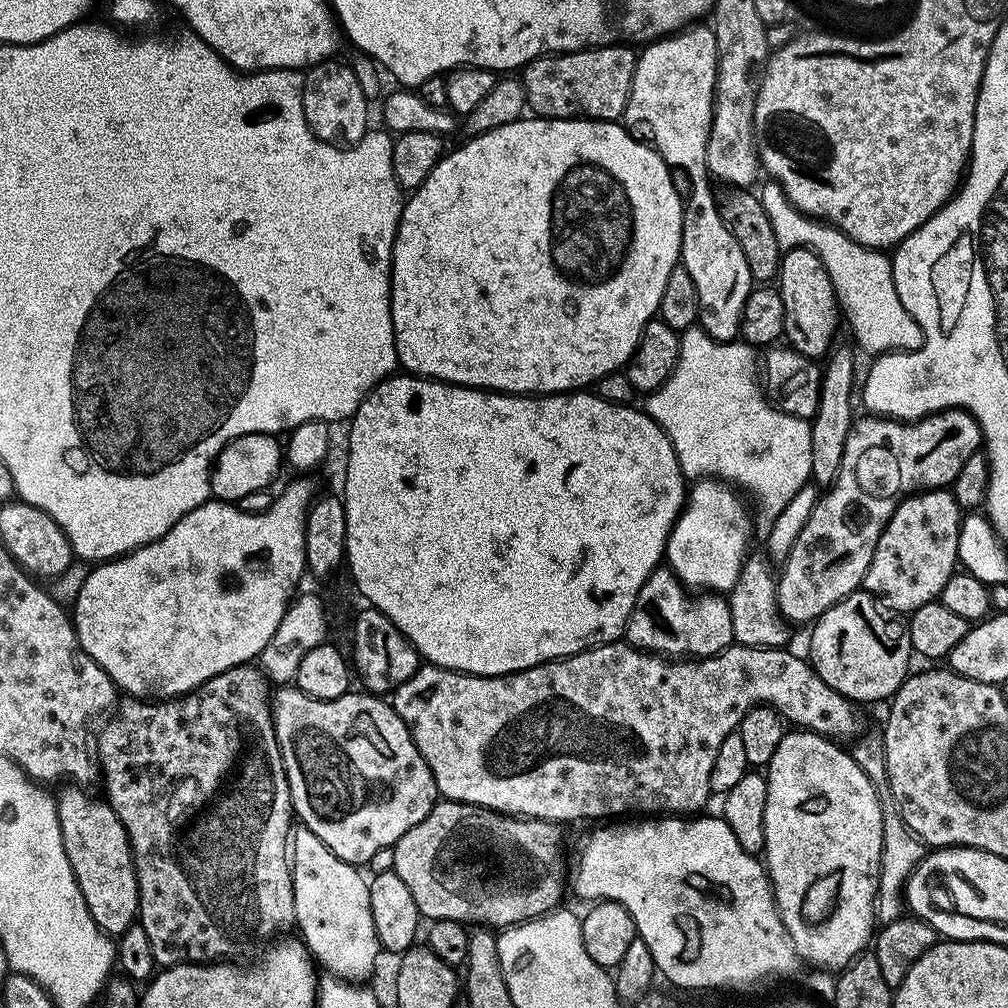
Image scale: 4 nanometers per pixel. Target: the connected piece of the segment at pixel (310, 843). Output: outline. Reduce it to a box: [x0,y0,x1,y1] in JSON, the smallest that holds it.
[292,827,383,983]

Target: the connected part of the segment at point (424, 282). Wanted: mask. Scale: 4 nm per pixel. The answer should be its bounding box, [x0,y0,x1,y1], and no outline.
[392,118,685,396]

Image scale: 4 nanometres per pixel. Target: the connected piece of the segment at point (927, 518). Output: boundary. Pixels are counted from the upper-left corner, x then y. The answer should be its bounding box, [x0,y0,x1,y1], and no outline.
[864,490,965,614]

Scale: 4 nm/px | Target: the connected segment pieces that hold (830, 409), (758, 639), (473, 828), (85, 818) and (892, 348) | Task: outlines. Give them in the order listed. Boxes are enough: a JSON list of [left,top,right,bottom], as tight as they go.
[[811,347,856,488],[729,548,793,650],[394,802,564,930],[57,786,140,938],[758,182,924,354]]

